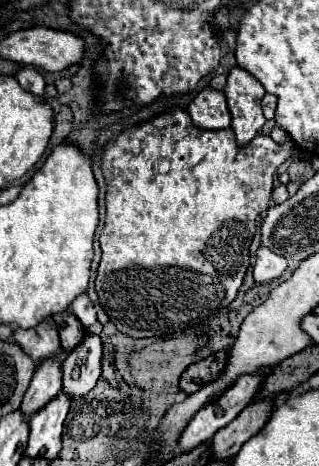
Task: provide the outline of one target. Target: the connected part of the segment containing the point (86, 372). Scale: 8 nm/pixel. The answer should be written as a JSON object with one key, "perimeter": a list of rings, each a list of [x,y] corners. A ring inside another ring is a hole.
{"perimeter":[[[85,331],[83,341],[71,353],[67,353],[63,361],[63,389],[71,391],[73,397],[91,391],[91,387],[95,387],[101,375],[101,359],[103,359],[101,337]]]}

